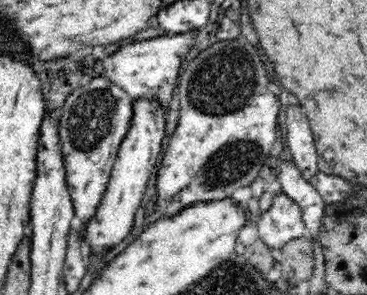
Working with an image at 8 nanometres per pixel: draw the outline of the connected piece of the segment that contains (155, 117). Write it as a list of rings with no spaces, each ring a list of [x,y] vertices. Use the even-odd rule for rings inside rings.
[[[138,98],[132,102],[132,124],[128,128],[128,134],[120,144],[111,170],[111,177],[107,184],[107,190],[96,209],[96,214],[85,222],[81,230],[81,237],[85,250],[90,254],[102,257],[108,250],[120,244],[132,230],[136,210],[142,204],[142,197],[146,192],[148,180],[152,176],[152,168],[158,162],[162,140],[164,140],[165,114],[163,106],[155,98]]]

